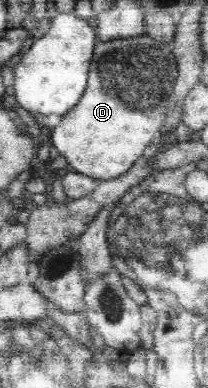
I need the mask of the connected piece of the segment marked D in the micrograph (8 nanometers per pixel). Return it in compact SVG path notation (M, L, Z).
M146 35L98 41L89 66L87 86L80 101L62 116L60 124L52 130L50 141L53 151L62 155L69 163L69 169L93 177L99 182L126 173L142 154L150 151L154 140L160 135L159 129L168 110L178 69L171 45L159 43Z

